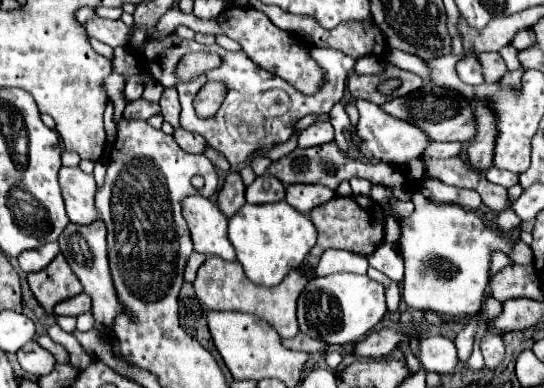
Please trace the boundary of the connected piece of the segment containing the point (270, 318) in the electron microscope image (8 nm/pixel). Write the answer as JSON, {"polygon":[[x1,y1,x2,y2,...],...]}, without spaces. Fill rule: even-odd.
{"polygon":[[209,256,205,260,205,264,197,270,197,278,193,282,197,298,211,310,239,310,239,312,247,312,253,316,263,318,265,322,269,322,283,340,293,338,299,328,297,328,297,316,295,316,295,308,297,308,297,298,303,292,307,284,307,278,301,270,291,270,285,280,273,288,263,288,263,286,255,286,253,282,249,282,245,278,243,266,235,260,235,262,227,262,219,256]]}

